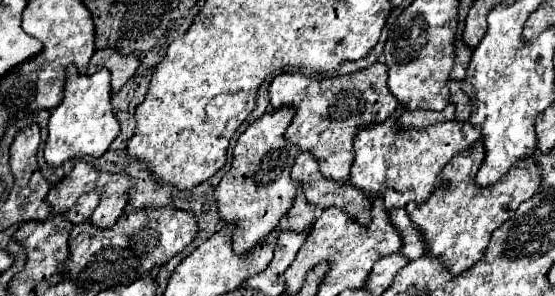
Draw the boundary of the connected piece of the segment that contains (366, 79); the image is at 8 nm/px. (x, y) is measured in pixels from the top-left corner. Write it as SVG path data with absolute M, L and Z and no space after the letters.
M374 62L368 68L334 78L312 78L304 74L280 74L272 80L270 104L296 106L298 112L286 130L286 140L294 142L302 150L312 152L320 162L320 172L332 180L346 180L354 162L354 136L358 128L386 120L396 108L398 100L388 88L388 66Z

